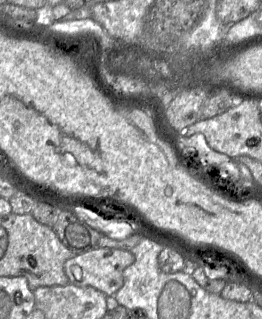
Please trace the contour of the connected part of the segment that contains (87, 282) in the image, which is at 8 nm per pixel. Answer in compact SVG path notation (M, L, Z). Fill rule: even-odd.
M94 248L78 254L64 263L69 283L78 287L93 287L106 296L113 296L123 286L123 271L134 262L130 250L115 248Z

